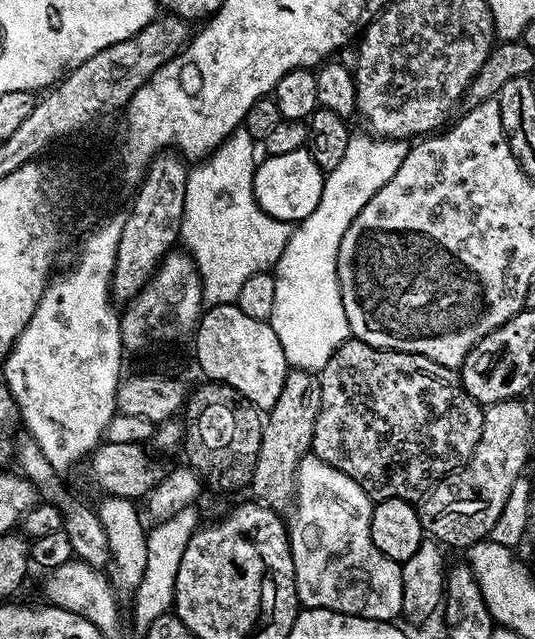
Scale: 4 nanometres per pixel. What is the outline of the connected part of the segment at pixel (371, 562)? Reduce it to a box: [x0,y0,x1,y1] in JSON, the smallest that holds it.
[289,454,403,622]

